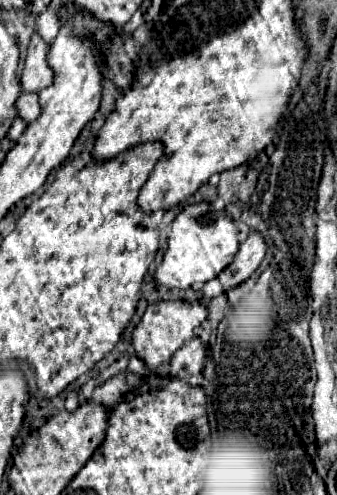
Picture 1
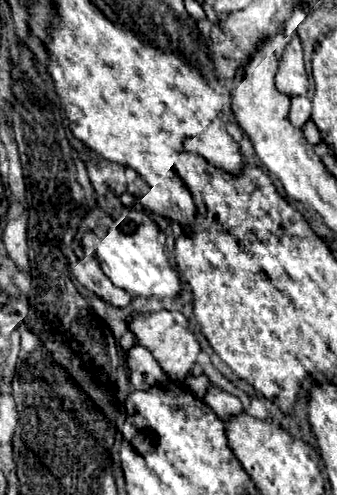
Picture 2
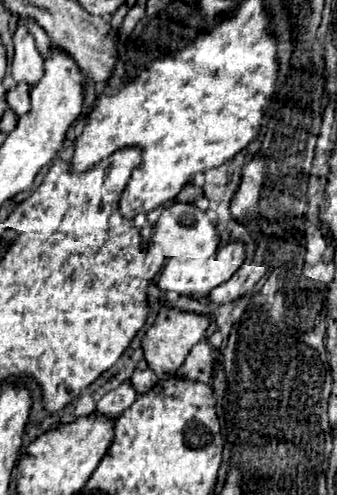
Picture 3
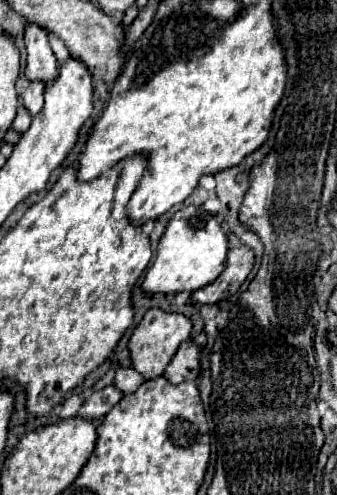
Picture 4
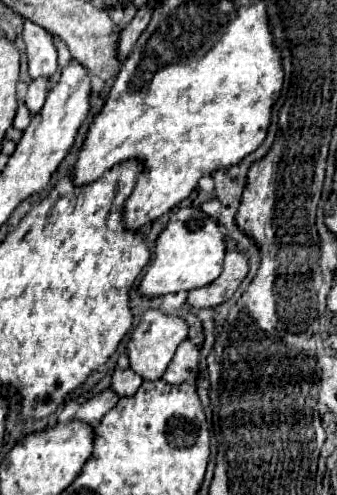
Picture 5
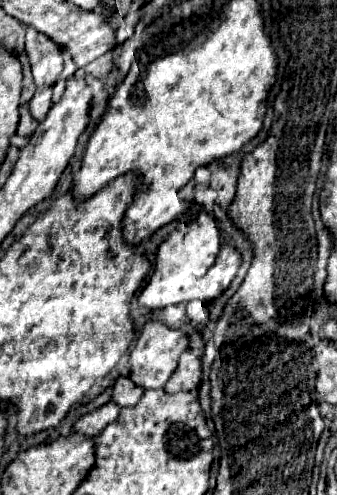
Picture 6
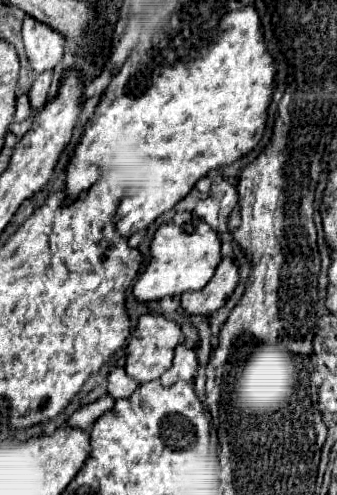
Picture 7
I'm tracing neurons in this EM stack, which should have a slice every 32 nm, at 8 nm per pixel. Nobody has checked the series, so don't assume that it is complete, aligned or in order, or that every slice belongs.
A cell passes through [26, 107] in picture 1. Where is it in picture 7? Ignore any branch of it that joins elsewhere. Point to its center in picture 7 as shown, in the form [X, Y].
[43, 83]

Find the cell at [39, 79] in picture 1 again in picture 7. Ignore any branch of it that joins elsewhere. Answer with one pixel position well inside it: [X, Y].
[45, 47]

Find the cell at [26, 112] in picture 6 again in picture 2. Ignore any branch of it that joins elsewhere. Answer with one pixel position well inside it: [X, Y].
[310, 132]

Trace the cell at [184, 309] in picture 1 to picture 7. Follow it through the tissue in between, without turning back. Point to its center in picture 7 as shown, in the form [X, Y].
[151, 350]

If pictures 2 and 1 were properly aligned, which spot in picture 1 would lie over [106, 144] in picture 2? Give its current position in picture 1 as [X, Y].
[236, 151]

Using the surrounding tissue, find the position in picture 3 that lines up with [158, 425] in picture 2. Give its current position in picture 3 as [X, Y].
[184, 420]

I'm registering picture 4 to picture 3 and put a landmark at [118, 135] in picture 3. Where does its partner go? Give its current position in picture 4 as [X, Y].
[130, 137]

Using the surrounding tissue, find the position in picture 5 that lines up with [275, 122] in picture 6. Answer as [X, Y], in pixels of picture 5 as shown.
[278, 132]

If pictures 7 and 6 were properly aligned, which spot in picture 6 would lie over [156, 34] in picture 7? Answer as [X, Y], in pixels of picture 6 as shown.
[153, 24]

